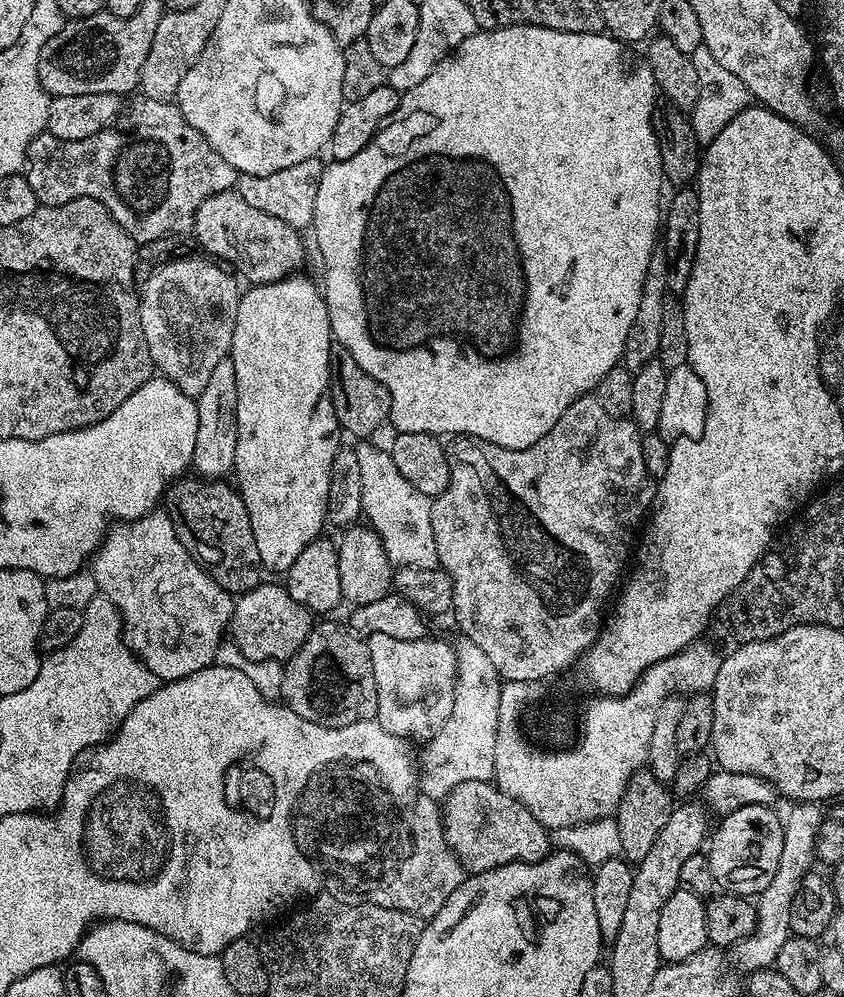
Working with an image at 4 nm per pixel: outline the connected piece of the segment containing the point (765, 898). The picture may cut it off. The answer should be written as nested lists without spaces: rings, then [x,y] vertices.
[[[800,802],[788,812],[788,820],[783,821],[782,858],[778,858],[778,870],[766,890],[762,890],[754,900],[756,906],[756,925],[746,938],[732,945],[731,959],[736,959],[735,967],[741,973],[756,972],[760,968],[771,968],[778,958],[778,950],[788,941],[792,931],[792,904],[796,901],[796,892],[805,874],[813,867],[816,860],[816,835],[820,829],[822,808],[816,802]]]

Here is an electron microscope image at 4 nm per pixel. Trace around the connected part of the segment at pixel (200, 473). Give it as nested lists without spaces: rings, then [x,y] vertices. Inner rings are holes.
[[[225,358],[214,366],[210,379],[202,389],[202,394],[195,397],[198,406],[198,438],[194,441],[194,454],[191,467],[196,468],[195,475],[208,482],[220,482],[224,476],[236,467],[234,454],[238,446],[238,378],[234,374],[231,359]]]

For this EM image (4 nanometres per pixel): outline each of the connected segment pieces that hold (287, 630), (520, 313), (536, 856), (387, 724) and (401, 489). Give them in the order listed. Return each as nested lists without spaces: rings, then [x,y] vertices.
[[[261,582],[254,590],[241,592],[235,597],[228,632],[231,643],[236,644],[246,658],[286,662],[300,649],[302,642],[306,642],[313,627],[313,613],[294,602],[283,583]]]
[[[519,24],[519,25],[518,25],[518,26],[506,26],[506,27],[505,27],[505,28],[489,28],[489,29],[487,29],[487,30],[477,30],[477,32],[476,32],[476,33],[475,33],[475,34],[474,34],[474,35],[473,35],[473,36],[471,36],[471,37],[470,37],[470,38],[466,38],[466,42],[462,42],[462,43],[461,43],[461,44],[459,44],[459,46],[458,46],[458,47],[457,47],[457,48],[456,48],[456,49],[455,49],[455,50],[453,50],[453,52],[451,52],[451,53],[450,53],[450,54],[449,54],[449,55],[448,55],[448,56],[447,56],[447,57],[446,57],[446,59],[445,59],[445,60],[443,60],[443,61],[442,61],[442,62],[438,62],[438,66],[434,66],[434,70],[430,70],[430,74],[429,74],[429,75],[428,75],[428,76],[427,76],[427,77],[426,77],[426,78],[425,78],[425,80],[424,80],[424,81],[423,81],[423,82],[418,82],[418,86],[414,86],[414,87],[413,87],[413,88],[412,88],[412,89],[410,89],[410,91],[409,91],[409,92],[406,92],[406,93],[403,93],[403,95],[401,95],[401,98],[400,98],[400,105],[399,105],[399,106],[398,106],[398,110],[397,110],[397,111],[396,111],[396,113],[394,113],[394,115],[393,115],[393,116],[392,116],[392,117],[390,117],[390,119],[389,119],[389,120],[388,120],[388,121],[387,121],[387,123],[385,123],[385,124],[384,124],[384,125],[383,125],[383,127],[381,127],[381,129],[380,129],[380,131],[379,131],[379,132],[377,132],[377,133],[376,133],[376,137],[375,137],[375,138],[374,138],[374,139],[373,139],[373,140],[372,140],[372,141],[371,141],[371,142],[369,142],[369,144],[368,144],[368,145],[366,145],[366,146],[365,146],[365,147],[364,147],[364,148],[363,148],[363,149],[362,149],[362,150],[358,150],[358,154],[354,154],[354,158],[346,158],[346,159],[345,159],[345,160],[332,160],[332,161],[331,161],[331,163],[329,163],[329,164],[328,164],[328,165],[327,165],[327,167],[325,167],[325,170],[324,170],[324,173],[323,173],[323,174],[322,174],[322,182],[318,182],[318,198],[317,198],[317,200],[315,200],[315,201],[314,201],[314,218],[313,218],[313,219],[312,219],[312,227],[311,227],[311,231],[312,231],[312,232],[313,232],[313,233],[315,233],[315,232],[316,232],[316,248],[317,248],[317,250],[318,250],[318,251],[320,251],[320,260],[321,260],[321,262],[322,262],[322,263],[324,263],[324,284],[323,284],[323,280],[322,280],[322,291],[323,291],[323,293],[324,293],[324,301],[325,301],[325,302],[326,302],[326,306],[327,306],[327,307],[328,307],[328,317],[329,317],[329,318],[330,318],[330,326],[331,326],[331,327],[332,327],[332,334],[333,334],[333,337],[334,337],[334,340],[335,340],[335,343],[337,343],[337,344],[341,344],[341,345],[342,345],[342,346],[346,346],[346,350],[350,350],[350,354],[354,354],[354,362],[358,362],[358,366],[362,366],[362,370],[366,370],[366,374],[370,374],[370,378],[374,378],[374,379],[375,379],[375,380],[377,380],[377,381],[378,381],[378,382],[382,382],[382,386],[386,386],[386,390],[387,390],[387,391],[388,391],[388,393],[389,393],[389,394],[390,394],[390,424],[391,424],[391,427],[393,427],[393,426],[394,426],[394,427],[393,427],[393,429],[395,429],[395,431],[396,431],[396,432],[428,432],[428,433],[430,433],[430,434],[431,434],[431,435],[432,435],[432,436],[439,436],[439,437],[443,437],[443,436],[444,436],[444,435],[445,435],[445,433],[444,433],[444,432],[452,432],[452,433],[448,433],[448,434],[455,434],[455,435],[456,435],[456,436],[477,436],[477,437],[478,437],[478,438],[482,438],[482,439],[483,439],[483,440],[485,440],[485,441],[486,441],[486,442],[494,442],[494,446],[502,446],[502,447],[503,447],[503,448],[509,448],[509,449],[510,449],[510,450],[526,450],[526,446],[534,446],[534,442],[538,442],[538,438],[542,438],[542,434],[550,434],[550,426],[554,426],[554,422],[558,422],[558,418],[562,418],[562,414],[563,414],[563,413],[564,413],[564,411],[566,411],[566,410],[567,410],[567,408],[569,408],[569,406],[571,406],[571,404],[572,404],[572,403],[574,403],[574,401],[576,401],[576,399],[578,399],[578,398],[579,398],[579,396],[587,396],[587,395],[589,395],[589,393],[591,393],[591,392],[592,392],[592,391],[593,391],[593,389],[595,389],[595,387],[596,387],[596,383],[598,383],[598,382],[599,382],[599,381],[600,381],[600,380],[601,380],[601,379],[602,379],[602,377],[604,377],[604,375],[606,375],[606,373],[607,373],[607,372],[608,372],[608,371],[610,371],[610,369],[612,369],[612,368],[615,368],[615,367],[617,367],[617,365],[619,365],[619,364],[620,364],[620,363],[621,363],[621,360],[622,360],[622,357],[623,357],[623,355],[624,355],[624,347],[625,347],[625,346],[626,346],[626,334],[630,334],[630,330],[631,330],[631,329],[632,329],[632,327],[633,327],[633,326],[634,326],[634,318],[638,318],[638,306],[639,306],[639,305],[640,305],[640,303],[641,303],[641,302],[642,302],[642,282],[643,282],[643,281],[644,281],[644,279],[645,279],[645,278],[646,278],[646,270],[647,270],[647,269],[648,269],[648,267],[649,267],[649,266],[650,266],[650,258],[651,258],[651,257],[652,257],[652,253],[653,253],[653,252],[655,252],[655,251],[657,251],[657,248],[658,248],[658,237],[659,237],[659,236],[660,236],[660,235],[661,235],[661,232],[662,232],[662,200],[661,200],[661,204],[660,204],[660,191],[662,191],[662,190],[663,190],[663,188],[666,188],[666,181],[665,181],[665,179],[664,179],[664,171],[663,171],[663,170],[662,170],[662,158],[661,158],[661,157],[660,157],[660,144],[659,144],[659,142],[658,142],[658,141],[656,141],[656,131],[655,131],[655,130],[654,130],[654,126],[653,126],[653,125],[652,125],[652,113],[653,113],[653,112],[655,112],[655,111],[657,111],[657,108],[658,108],[658,104],[656,104],[656,100],[657,100],[657,101],[658,101],[658,89],[657,89],[657,87],[656,87],[656,83],[655,83],[655,82],[654,82],[654,74],[653,74],[653,73],[652,73],[652,71],[651,71],[651,70],[650,70],[650,66],[649,66],[649,65],[648,65],[648,64],[647,64],[647,63],[646,63],[646,62],[645,62],[645,61],[644,61],[644,60],[643,60],[643,59],[641,59],[641,57],[640,57],[640,60],[639,60],[639,58],[638,58],[638,57],[636,57],[636,56],[635,56],[635,54],[634,54],[634,53],[632,53],[632,52],[631,52],[631,50],[630,50],[630,49],[628,49],[628,48],[631,48],[631,47],[629,47],[629,45],[628,45],[628,44],[627,44],[627,43],[625,43],[625,41],[622,41],[622,40],[618,40],[618,39],[616,39],[616,37],[615,37],[615,36],[613,36],[613,35],[611,35],[611,34],[601,34],[601,33],[598,33],[598,32],[595,32],[595,33],[594,33],[594,34],[578,34],[578,33],[577,33],[577,32],[563,32],[563,31],[562,31],[562,30],[550,30],[550,29],[549,29],[549,28],[543,28],[543,27],[542,27],[542,26],[530,26],[530,25],[529,25],[529,24]]]
[[[462,782],[442,801],[444,837],[469,873],[485,872],[514,862],[533,864],[550,852],[550,832],[510,794],[502,794],[495,783]]]
[[[387,634],[367,637],[370,662],[374,670],[374,686],[378,686],[378,710],[376,723],[381,724],[390,734],[413,738],[423,732],[435,733],[450,718],[456,697],[456,651],[451,643],[444,640],[415,640],[406,642],[402,638],[389,638]]]
[[[360,442],[355,445],[358,466],[362,473],[362,516],[370,527],[382,538],[386,546],[386,558],[396,568],[435,568],[440,563],[438,546],[434,546],[434,526],[432,525],[432,500],[422,490],[414,490],[406,477],[394,466],[394,458],[387,447],[379,448],[376,442]]]

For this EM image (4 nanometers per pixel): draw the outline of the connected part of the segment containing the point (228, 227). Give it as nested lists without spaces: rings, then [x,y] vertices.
[[[236,190],[214,194],[210,198],[206,198],[206,202],[202,202],[202,206],[198,206],[194,221],[195,243],[199,247],[201,244],[209,252],[205,252],[209,257],[219,258],[225,265],[235,269],[241,277],[244,275],[248,279],[249,285],[278,282],[285,280],[287,276],[299,273],[303,269],[300,267],[304,264],[304,244],[300,241],[300,236],[301,233],[295,228],[286,226],[286,222],[282,222],[282,218],[274,218],[274,214],[266,214],[262,210],[257,210],[255,206],[249,206],[246,198],[242,198],[239,191]]]

